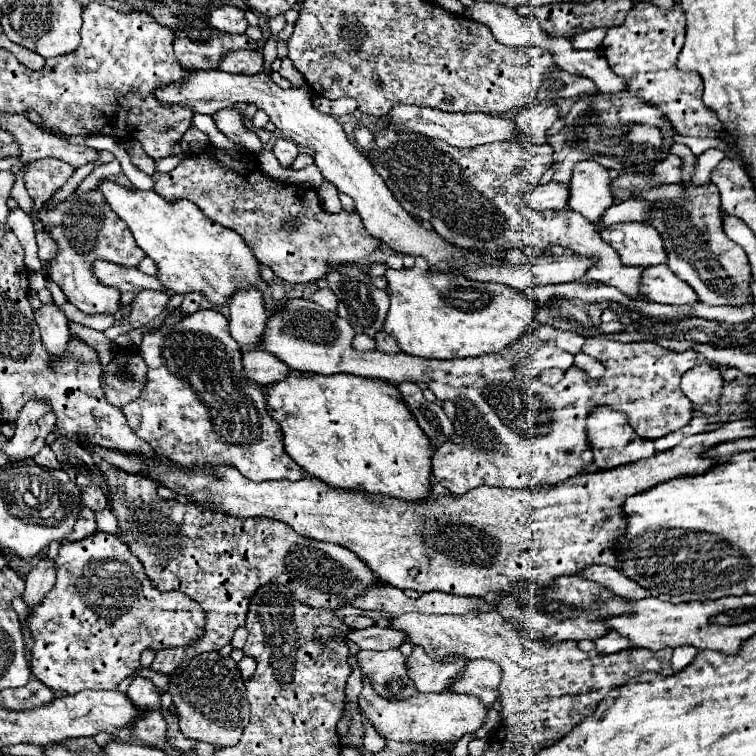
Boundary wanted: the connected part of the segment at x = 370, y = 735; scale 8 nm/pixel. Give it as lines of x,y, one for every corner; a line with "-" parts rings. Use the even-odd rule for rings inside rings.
362,716
362,724
364,724
363,744
366,750
378,753
386,746
385,740
376,732
374,728
370,728
370,724
366,724
366,716

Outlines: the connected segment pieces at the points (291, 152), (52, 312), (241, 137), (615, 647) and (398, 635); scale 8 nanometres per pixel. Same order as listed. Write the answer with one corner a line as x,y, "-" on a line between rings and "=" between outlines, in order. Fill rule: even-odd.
278,138
272,152
274,152
274,156
278,158
278,162
280,162
282,166
290,166
290,164
294,162
294,158
298,156
298,146
296,146
292,140
=
42,304
36,310
36,324
42,334
42,342
52,356
60,356
70,338
68,318
56,304
=
232,108
219,110
212,116
218,130
224,132
232,142
248,148
254,154
262,152
262,142
258,138
256,132
252,132
250,128
246,128
246,124
242,122
242,116
=
610,630
606,636
594,640
594,648
596,648
600,654
612,654
612,652
620,652
620,650
624,650
624,648
632,648
632,644
630,644
626,638
622,638
618,632
=
374,624
364,630
352,630
348,634
348,640
354,642
360,650
392,650
406,642
406,636
398,630
380,628

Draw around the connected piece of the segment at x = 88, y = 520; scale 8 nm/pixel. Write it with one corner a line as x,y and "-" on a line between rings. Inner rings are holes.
82,508
78,522
74,524
72,534
68,536
68,540
84,540
88,536
94,536
98,532
96,520
94,520
94,512
90,508

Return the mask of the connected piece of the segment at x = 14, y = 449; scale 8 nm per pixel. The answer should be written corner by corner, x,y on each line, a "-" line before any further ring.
28,400
16,418
16,432
4,444
4,452
14,460
26,460
38,454
46,436
54,430
56,416
46,400

